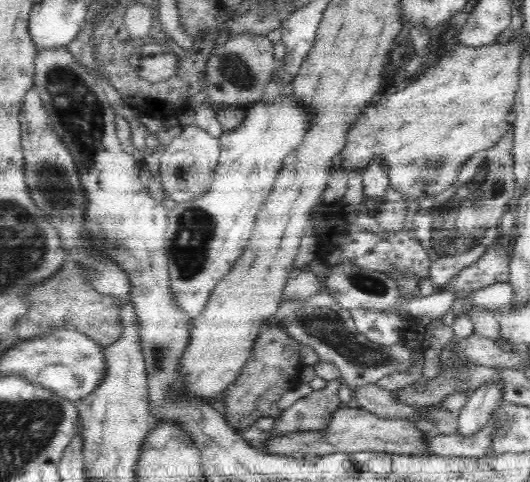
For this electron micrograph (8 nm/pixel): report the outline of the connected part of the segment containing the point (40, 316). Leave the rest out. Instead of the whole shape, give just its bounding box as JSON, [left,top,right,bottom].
[16,260,123,347]

